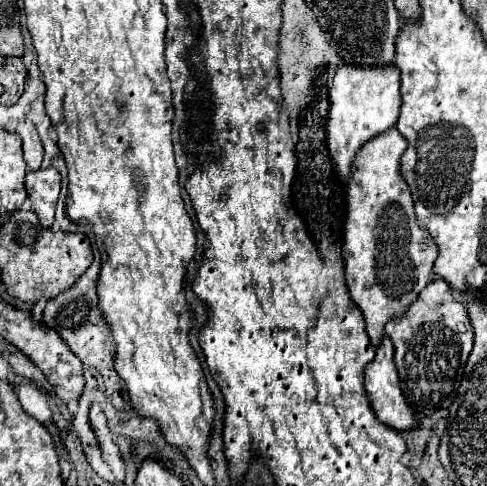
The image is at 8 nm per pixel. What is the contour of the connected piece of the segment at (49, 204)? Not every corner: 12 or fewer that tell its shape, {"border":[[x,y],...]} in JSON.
{"border":[[29,171],[27,195],[43,227],[53,225],[61,175]]}

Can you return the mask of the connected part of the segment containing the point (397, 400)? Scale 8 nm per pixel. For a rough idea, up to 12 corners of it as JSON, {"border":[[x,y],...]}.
{"border":[[385,337],[365,369],[375,415],[403,433],[419,427]]}

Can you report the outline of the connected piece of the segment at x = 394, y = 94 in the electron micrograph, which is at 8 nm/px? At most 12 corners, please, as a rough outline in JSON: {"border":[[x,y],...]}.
{"border":[[339,65],[327,149],[343,185],[355,153],[395,127],[399,69]]}

